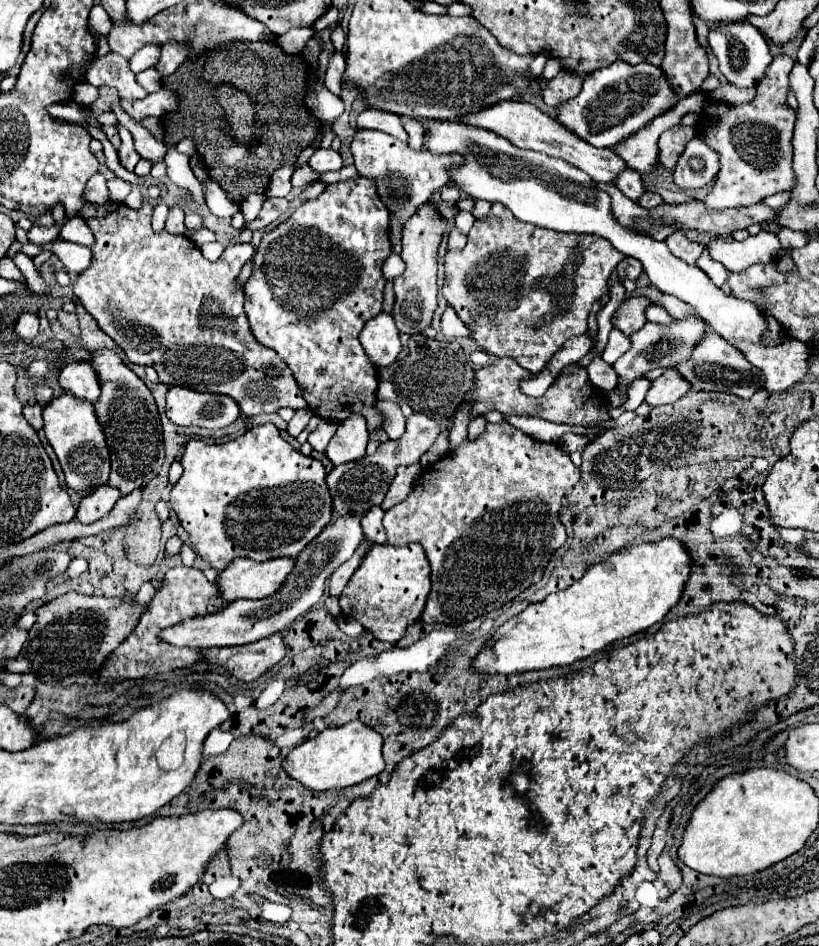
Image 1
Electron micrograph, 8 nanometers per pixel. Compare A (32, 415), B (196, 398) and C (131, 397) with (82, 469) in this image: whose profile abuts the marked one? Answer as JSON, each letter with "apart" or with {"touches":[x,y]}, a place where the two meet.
{"A":{"touches":[42,417]},"B":"apart","C":{"touches":[106,441]}}

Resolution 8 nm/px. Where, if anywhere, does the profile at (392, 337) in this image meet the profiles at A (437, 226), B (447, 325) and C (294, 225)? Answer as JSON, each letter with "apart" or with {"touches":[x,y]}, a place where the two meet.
{"A":{"touches":[395,323]},"B":"apart","C":{"touches":[362,346]}}

